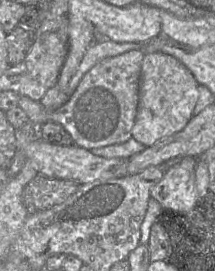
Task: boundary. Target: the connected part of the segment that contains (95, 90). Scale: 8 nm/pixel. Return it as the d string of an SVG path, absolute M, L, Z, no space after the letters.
M130 50L101 60L83 76L68 101L55 111L48 111L40 101L23 95L19 97L18 106L33 125L59 123L71 135L75 145L87 150L126 142L132 138L137 115L144 55L140 50Z

